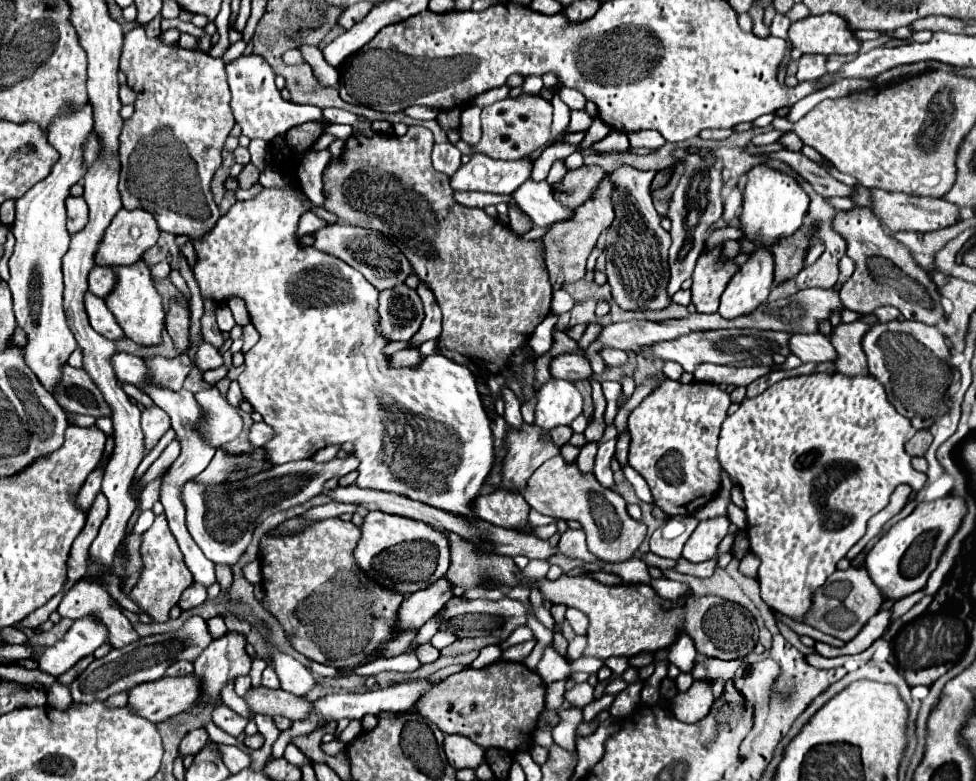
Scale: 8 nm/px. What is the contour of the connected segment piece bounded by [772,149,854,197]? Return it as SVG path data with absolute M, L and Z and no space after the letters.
M788 149L776 151L772 153L774 159L780 159L784 163L788 163L800 177L804 177L816 193L820 193L822 197L852 197L854 189L836 181L824 167L820 167L818 163L810 161L808 157L804 157L802 153L794 153Z

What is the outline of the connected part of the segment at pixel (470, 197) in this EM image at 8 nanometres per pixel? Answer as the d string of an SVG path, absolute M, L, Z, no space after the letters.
M454 191L454 201L464 207L488 207L498 203L508 203L510 197L492 195L492 193L468 193L468 191Z

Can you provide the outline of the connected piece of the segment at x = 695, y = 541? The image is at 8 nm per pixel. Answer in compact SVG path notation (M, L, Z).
M716 517L708 521L700 521L696 531L690 535L690 539L684 545L682 557L690 563L702 563L718 553L718 545L728 533L730 521L728 517Z

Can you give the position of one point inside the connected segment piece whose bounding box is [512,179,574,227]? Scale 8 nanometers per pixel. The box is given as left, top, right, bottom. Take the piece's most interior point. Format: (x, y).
(536, 200)

